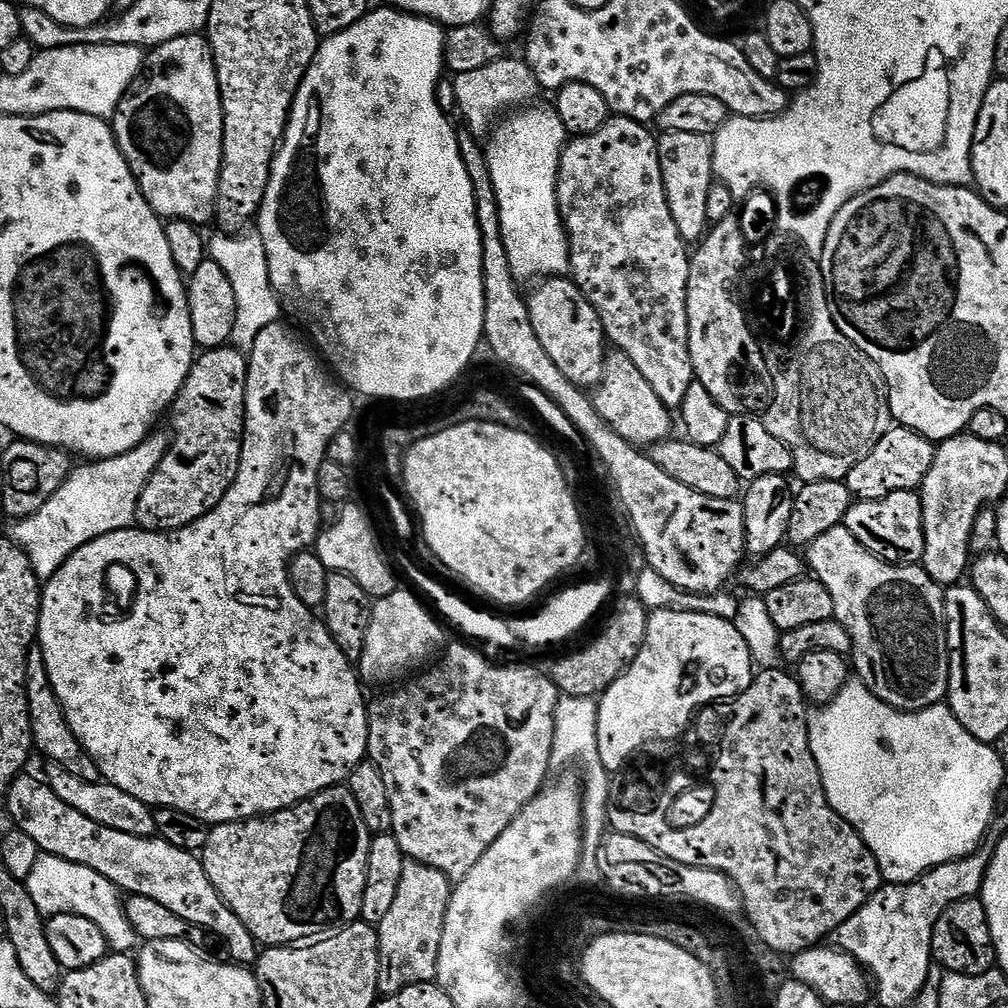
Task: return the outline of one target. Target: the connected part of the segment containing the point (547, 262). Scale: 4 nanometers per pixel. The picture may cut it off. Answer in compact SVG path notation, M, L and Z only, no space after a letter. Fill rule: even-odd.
M548 107L548 108L534 108L534 109L532 109L532 110L531 110L531 111L530 111L530 112L524 112L524 113L523 113L523 112L524 112L524 111L521 111L521 112L520 112L520 113L517 113L517 114L514 114L514 115L511 115L511 116L514 116L514 117L512 117L512 118L511 118L511 119L510 119L510 120L509 120L509 121L508 121L508 122L507 122L507 123L506 123L506 124L505 124L505 125L504 125L504 126L503 126L503 127L502 127L502 128L501 128L501 129L500 129L500 130L499 130L499 132L498 132L498 134L497 134L497 135L496 135L496 136L495 136L495 134L494 134L494 135L493 135L493 136L492 136L492 137L491 137L491 140L492 140L492 139L493 139L493 140L492 140L492 142L491 142L491 143L490 143L490 141L489 141L489 142L488 142L488 143L487 143L487 146L486 146L486 151L487 151L487 153L488 153L488 165L489 165L489 166L490 166L490 178L491 178L491 179L492 179L492 181L493 181L493 182L494 182L494 194L498 194L498 214L499 214L499 215L500 215L500 229L501 229L501 230L502 230L502 242L503 242L503 243L504 243L504 245L505 245L505 246L506 246L506 258L510 258L510 266L511 266L511 267L512 267L512 273L513 273L513 274L514 274L514 275L516 275L516 279L517 279L517 281L520 281L520 282L524 282L524 280L528 280L528 279L530 279L530 278L531 278L531 276L540 276L540 277L539 277L539 278L556 278L556 277L559 277L559 276L560 276L560 275L561 275L561 274L564 274L564 273L567 273L567 272L568 272L568 271L569 271L569 266L568 266L568 236L567 236L567 235L565 235L565 233L564 233L564 232L563 232L563 231L562 231L562 230L560 230L560 231L557 231L557 229L559 229L559 228L560 228L560 227L561 227L561 223L560 223L560 207L559 207L559 206L558 206L558 202L557 202L557 201L556 201L556 179L557 179L557 178L558 178L558 170L559 170L559 169L560 169L560 156L561 156L561 155L562 155L562 153L564 153L564 146L565 146L565 143L566 143L566 141L567 141L567 140L568 140L568 139L569 139L569 134L568 134L568 131L567 131L567 130L565 130L565 129L564 129L564 127L563 127L563 126L562 126L562 118L558 118L558 114L557 114L557 113L556 113L556 112L555 112L555 111L554 111L554 110L553 110L553 109L552 109L552 108L551 108L551 107ZM555 228L556 228L556 231L557 231L557 236L556 236L556 244L552 244L552 240L551 240L551 238L550 238L550 237L548 237L548 236L547 236L547 234L546 234L546 233L544 233L544 232L552 232L552 231L554 231L554 230L555 230Z

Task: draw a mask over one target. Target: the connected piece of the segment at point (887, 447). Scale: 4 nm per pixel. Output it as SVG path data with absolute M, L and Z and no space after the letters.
M893 426L882 442L878 442L878 446L874 446L874 450L870 450L854 470L850 470L846 483L856 500L877 500L895 492L911 492L923 484L935 453L932 441L908 428Z

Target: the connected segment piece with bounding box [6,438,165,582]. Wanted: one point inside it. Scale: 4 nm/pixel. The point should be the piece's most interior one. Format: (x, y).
(101, 497)

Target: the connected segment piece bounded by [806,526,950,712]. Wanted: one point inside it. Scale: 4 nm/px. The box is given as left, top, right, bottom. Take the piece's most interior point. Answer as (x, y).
(894, 613)

